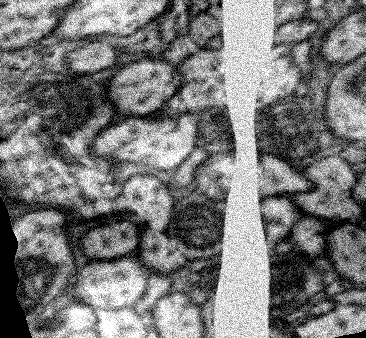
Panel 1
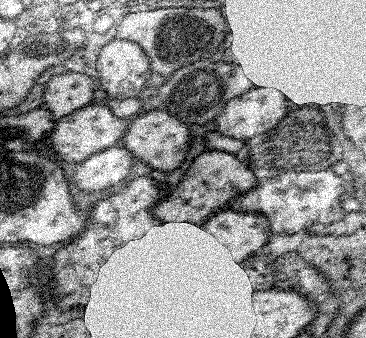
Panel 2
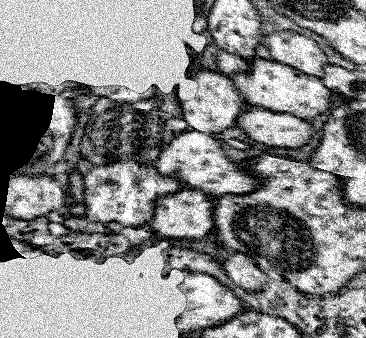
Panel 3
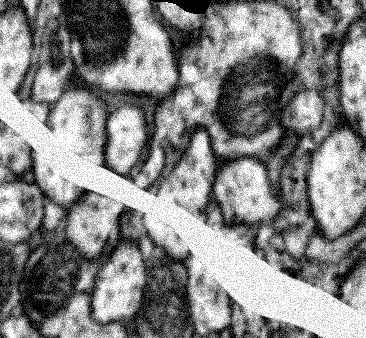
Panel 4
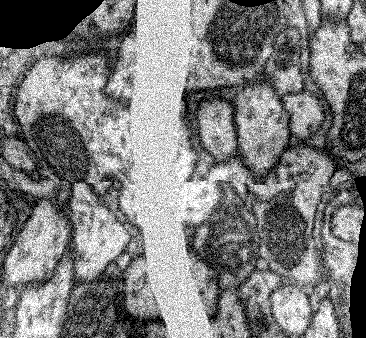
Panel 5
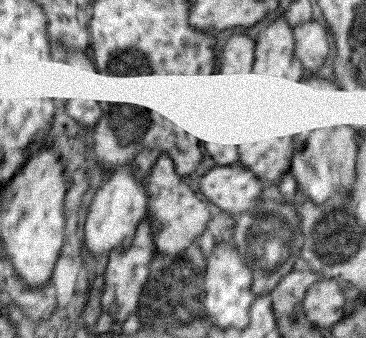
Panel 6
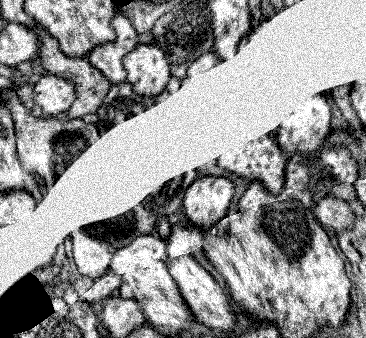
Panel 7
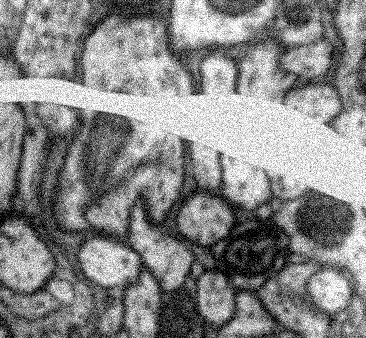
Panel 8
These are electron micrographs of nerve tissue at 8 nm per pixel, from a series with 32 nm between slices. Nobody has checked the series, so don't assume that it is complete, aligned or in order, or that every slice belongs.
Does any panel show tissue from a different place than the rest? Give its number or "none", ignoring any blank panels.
none

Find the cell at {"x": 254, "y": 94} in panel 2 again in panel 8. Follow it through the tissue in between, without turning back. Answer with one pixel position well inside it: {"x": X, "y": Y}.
{"x": 214, "y": 296}

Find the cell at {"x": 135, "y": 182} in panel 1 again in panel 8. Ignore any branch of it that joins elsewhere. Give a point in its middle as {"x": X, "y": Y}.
{"x": 204, "y": 221}

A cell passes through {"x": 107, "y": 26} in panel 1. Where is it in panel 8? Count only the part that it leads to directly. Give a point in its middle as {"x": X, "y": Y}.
{"x": 20, "y": 257}

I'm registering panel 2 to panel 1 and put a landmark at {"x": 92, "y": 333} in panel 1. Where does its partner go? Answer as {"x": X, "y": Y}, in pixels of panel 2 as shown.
{"x": 36, "y": 103}

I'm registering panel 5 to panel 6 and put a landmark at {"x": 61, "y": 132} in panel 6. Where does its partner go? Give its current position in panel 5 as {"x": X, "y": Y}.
{"x": 3, "y": 171}

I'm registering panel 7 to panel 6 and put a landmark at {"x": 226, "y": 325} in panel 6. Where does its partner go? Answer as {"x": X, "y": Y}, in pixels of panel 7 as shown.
{"x": 139, "y": 51}

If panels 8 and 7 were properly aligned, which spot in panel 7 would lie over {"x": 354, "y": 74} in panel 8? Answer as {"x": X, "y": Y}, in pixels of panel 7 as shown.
{"x": 81, "y": 325}

